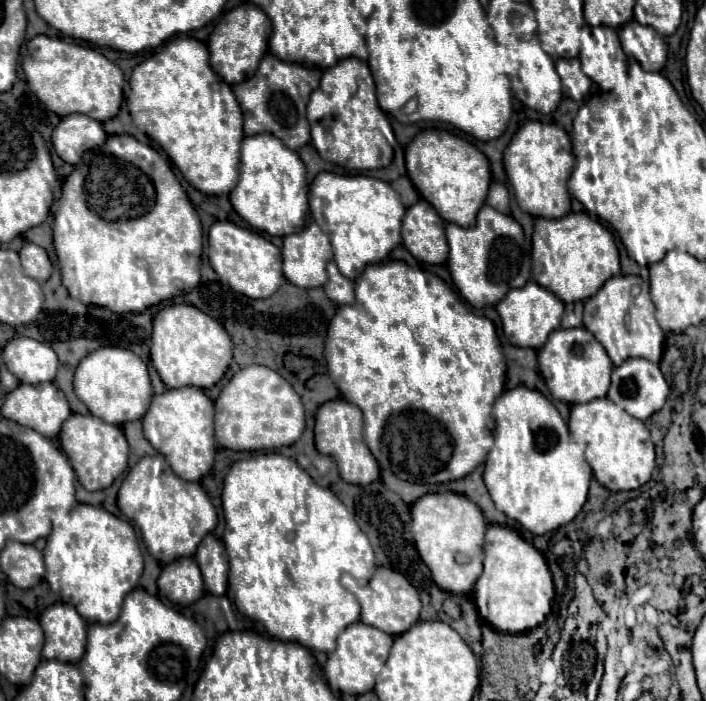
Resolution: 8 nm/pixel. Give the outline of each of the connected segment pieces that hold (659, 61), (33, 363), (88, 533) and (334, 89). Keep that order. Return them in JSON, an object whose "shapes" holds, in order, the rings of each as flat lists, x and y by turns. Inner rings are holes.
{"shapes":[[[630,20,618,30,620,44,626,56,632,56,640,62,640,66,648,72,660,72,666,62,666,42,664,38,648,26,636,24]],[[18,336,10,340,4,350,4,364,8,364,8,370,26,384,40,384,40,382,52,382,58,370,58,356,56,352,32,338]],[[78,504,70,512,52,512,52,532,46,538,44,564,46,564,46,582,60,596,62,602,70,602,84,620,98,624,112,624,120,614,124,596,138,586,142,574,142,552,136,538,136,532,130,522,106,512,102,506]],[[356,58,340,60,340,64,328,68,322,74,320,86,310,94,308,122,312,128,312,144,324,160,340,164,348,170,376,170,376,168,388,166,390,160,394,158,392,142,396,142,395,135,386,112,382,112,376,102,374,80,372,80,368,64,364,60,356,60]]]}

